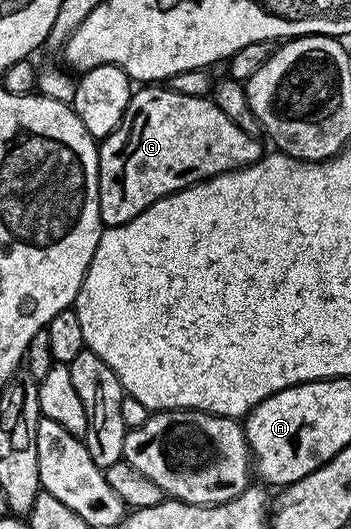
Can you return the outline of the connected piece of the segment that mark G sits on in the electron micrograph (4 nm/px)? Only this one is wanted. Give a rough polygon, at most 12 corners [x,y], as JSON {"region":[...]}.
{"region":[[133,93],[98,149],[103,225],[264,155],[206,96]]}

